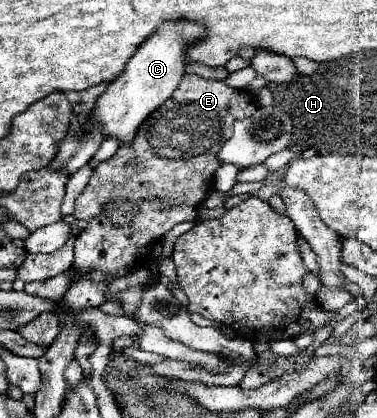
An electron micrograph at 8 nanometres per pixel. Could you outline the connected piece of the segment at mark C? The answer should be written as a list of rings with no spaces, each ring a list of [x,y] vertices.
[[[168,21],[160,25],[158,31],[138,47],[134,57],[128,61],[124,73],[114,79],[96,99],[92,121],[94,125],[100,125],[106,139],[118,139],[120,145],[134,143],[138,127],[144,123],[144,119],[154,109],[158,109],[178,87],[186,67],[186,45],[192,45],[198,37],[202,37],[202,31],[202,25],[190,21]]]

